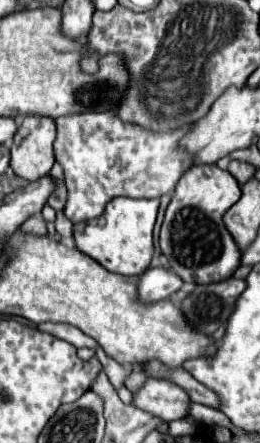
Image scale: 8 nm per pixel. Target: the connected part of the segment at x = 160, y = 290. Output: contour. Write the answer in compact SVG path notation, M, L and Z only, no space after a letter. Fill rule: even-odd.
M149 267L139 279L139 299L143 303L153 303L159 299L169 299L181 289L183 281L163 267Z

